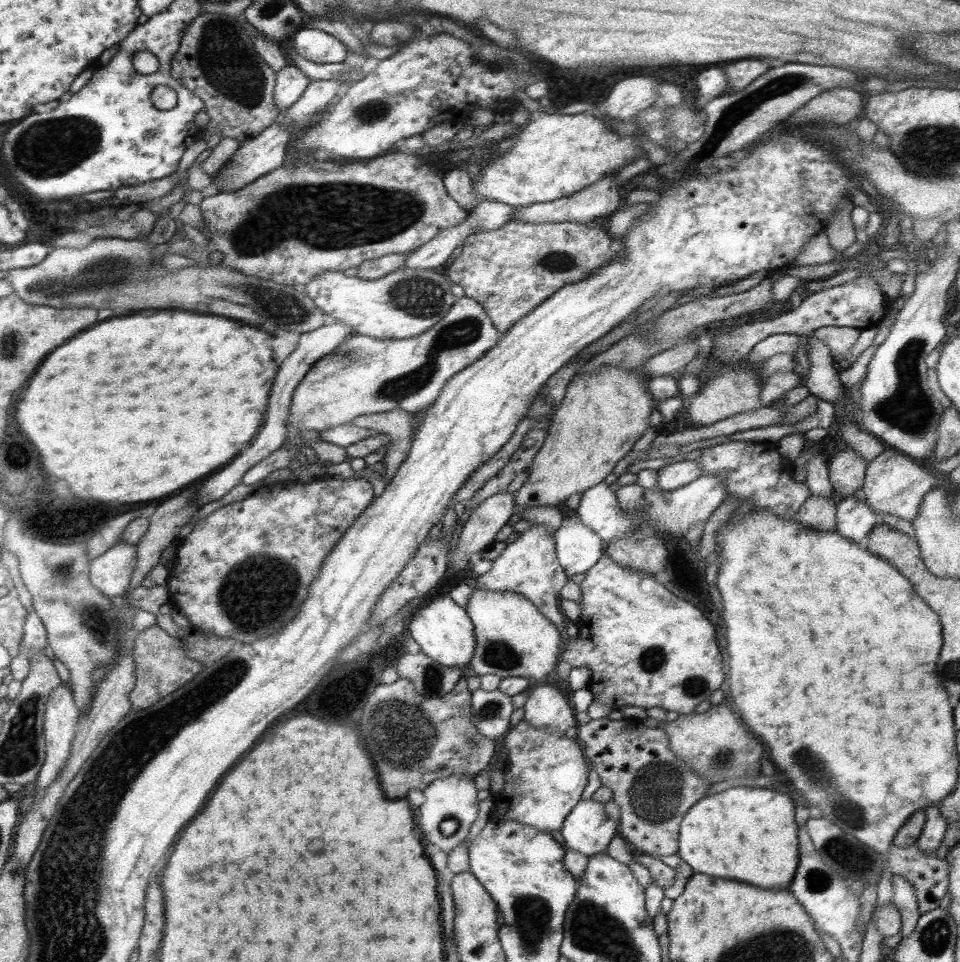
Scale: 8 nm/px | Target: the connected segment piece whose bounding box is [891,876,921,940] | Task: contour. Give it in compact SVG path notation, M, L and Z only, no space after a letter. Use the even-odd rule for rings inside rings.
M894 876L893 897L891 902L901 914L901 940L905 939L917 925L920 918L919 906L913 889L913 884L906 880L902 880L900 876Z

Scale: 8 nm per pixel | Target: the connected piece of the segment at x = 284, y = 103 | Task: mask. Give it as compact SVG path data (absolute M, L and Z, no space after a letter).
M288 64L275 73L274 104L281 112L288 110L305 92L311 78L296 65Z

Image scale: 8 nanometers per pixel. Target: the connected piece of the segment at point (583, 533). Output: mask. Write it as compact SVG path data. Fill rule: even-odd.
M578 515L563 518L562 525L555 530L555 551L558 562L568 577L586 573L606 554L602 539L583 524Z

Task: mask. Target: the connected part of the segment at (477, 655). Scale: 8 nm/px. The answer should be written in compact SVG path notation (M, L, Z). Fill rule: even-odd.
M473 588L464 610L474 625L476 645L469 663L476 674L542 680L544 676L555 672L564 642L555 624L542 615L526 597L511 591Z

